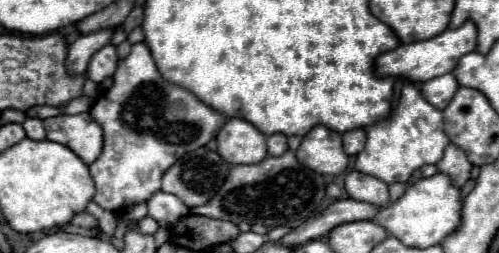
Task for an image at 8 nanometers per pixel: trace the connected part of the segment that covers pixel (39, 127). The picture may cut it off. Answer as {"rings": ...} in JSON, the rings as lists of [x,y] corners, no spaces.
{"rings":[[[27,117],[25,119],[25,123],[23,123],[23,129],[25,129],[25,133],[27,133],[27,137],[29,139],[45,139],[45,129],[43,129],[43,123],[41,123],[41,119],[31,119],[31,117]]]}

